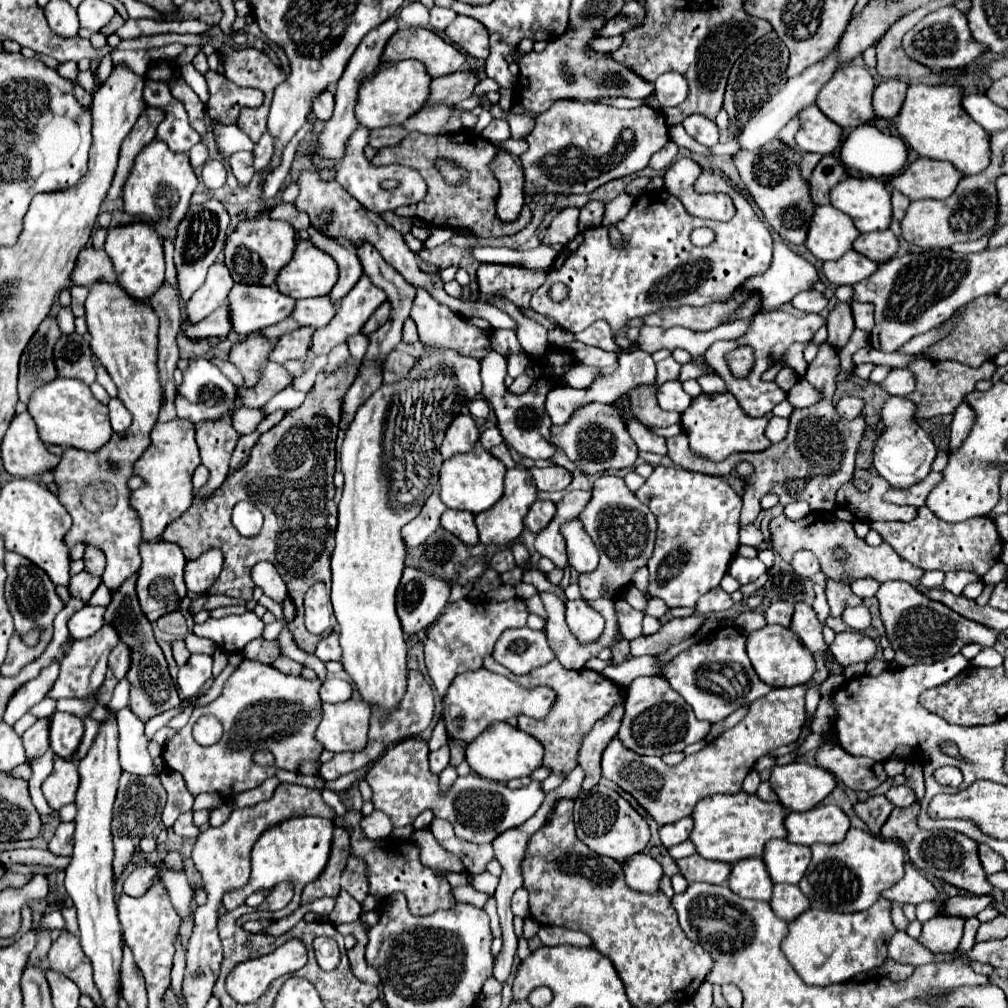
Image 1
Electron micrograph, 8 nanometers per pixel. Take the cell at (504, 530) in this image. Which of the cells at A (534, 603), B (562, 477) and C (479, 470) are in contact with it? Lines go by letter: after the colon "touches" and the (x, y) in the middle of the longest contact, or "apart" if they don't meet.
A: apart
B: touches (533, 479)
C: touches (499, 498)

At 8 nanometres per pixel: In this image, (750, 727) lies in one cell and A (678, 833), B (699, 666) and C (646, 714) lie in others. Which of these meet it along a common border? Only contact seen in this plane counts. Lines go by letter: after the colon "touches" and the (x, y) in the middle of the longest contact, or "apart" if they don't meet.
A: touches (676, 820)
B: touches (760, 697)
C: touches (634, 751)

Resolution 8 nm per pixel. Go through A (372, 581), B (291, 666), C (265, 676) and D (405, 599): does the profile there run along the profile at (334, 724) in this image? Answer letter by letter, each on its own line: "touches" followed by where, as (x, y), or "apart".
A: touches (365, 701)
B: apart
C: touches (316, 729)
D: apart

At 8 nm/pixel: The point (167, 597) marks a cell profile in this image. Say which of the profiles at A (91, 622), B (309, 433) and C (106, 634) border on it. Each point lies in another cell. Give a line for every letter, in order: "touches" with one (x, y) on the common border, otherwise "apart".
A: apart
B: touches (177, 545)
C: apart

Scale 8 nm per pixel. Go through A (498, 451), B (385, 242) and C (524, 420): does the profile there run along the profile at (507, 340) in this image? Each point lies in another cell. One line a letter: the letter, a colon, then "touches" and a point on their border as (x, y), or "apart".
A: apart
B: touches (504, 328)
C: touches (498, 352)

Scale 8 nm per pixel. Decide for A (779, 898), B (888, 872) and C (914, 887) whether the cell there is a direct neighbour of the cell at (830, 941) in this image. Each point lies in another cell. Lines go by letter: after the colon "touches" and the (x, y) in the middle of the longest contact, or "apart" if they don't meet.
A: touches (798, 915)
B: touches (846, 912)
C: touches (886, 898)

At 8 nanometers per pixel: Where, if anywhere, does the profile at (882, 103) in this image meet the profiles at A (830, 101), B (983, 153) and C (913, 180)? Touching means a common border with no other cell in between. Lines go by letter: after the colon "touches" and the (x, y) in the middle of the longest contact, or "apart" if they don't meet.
A: touches (871, 100)
B: touches (903, 101)
C: apart

